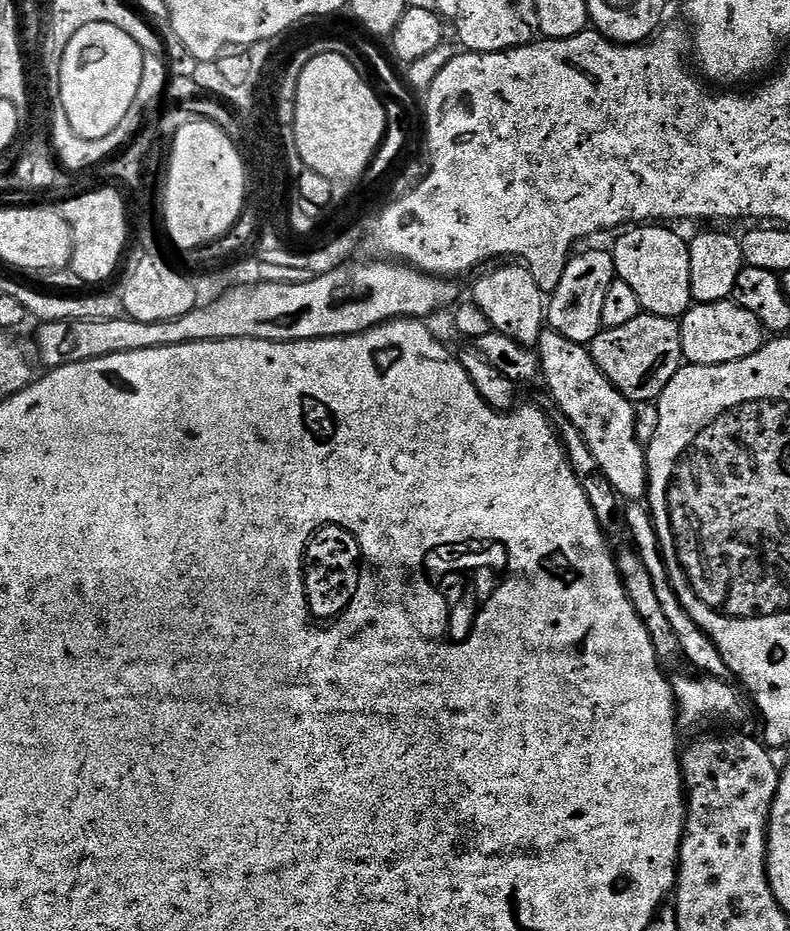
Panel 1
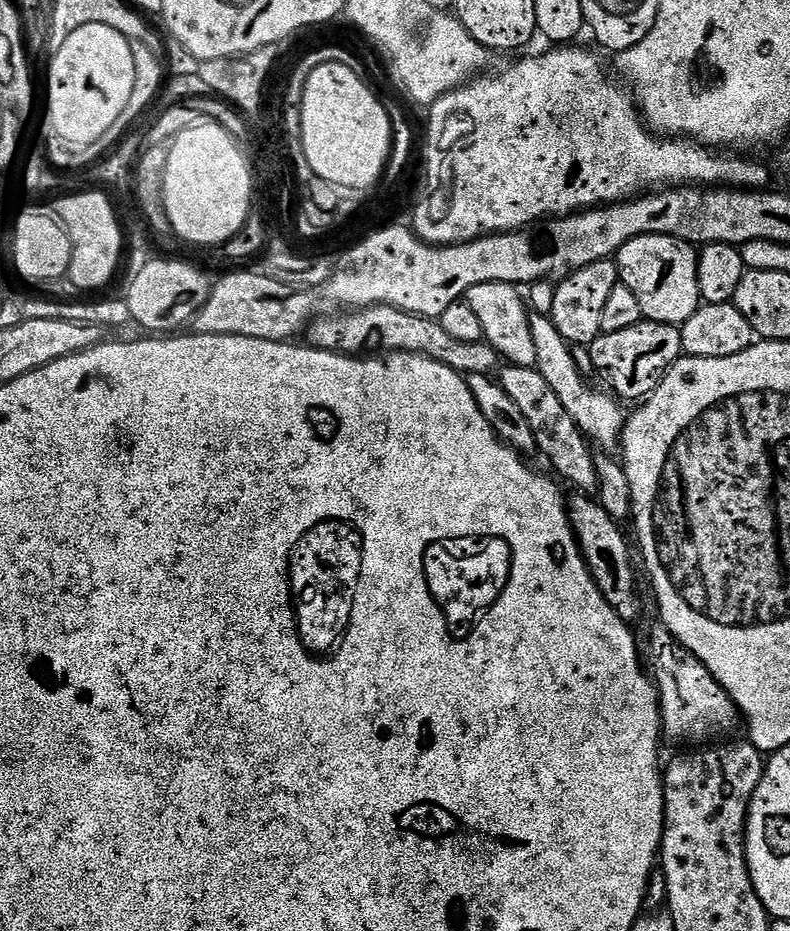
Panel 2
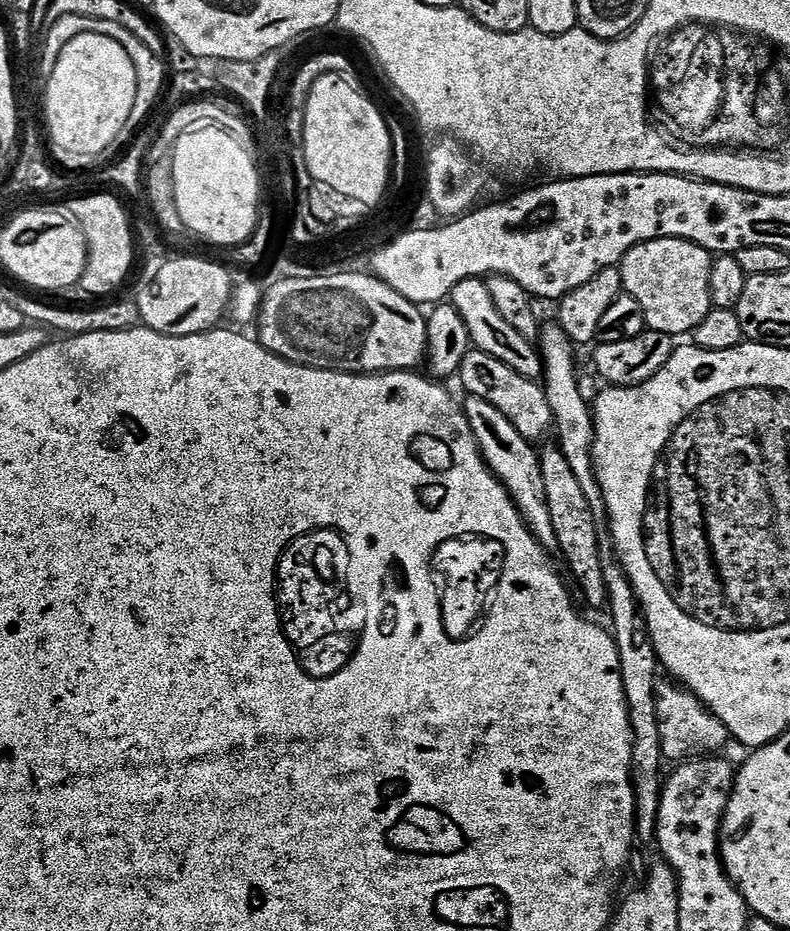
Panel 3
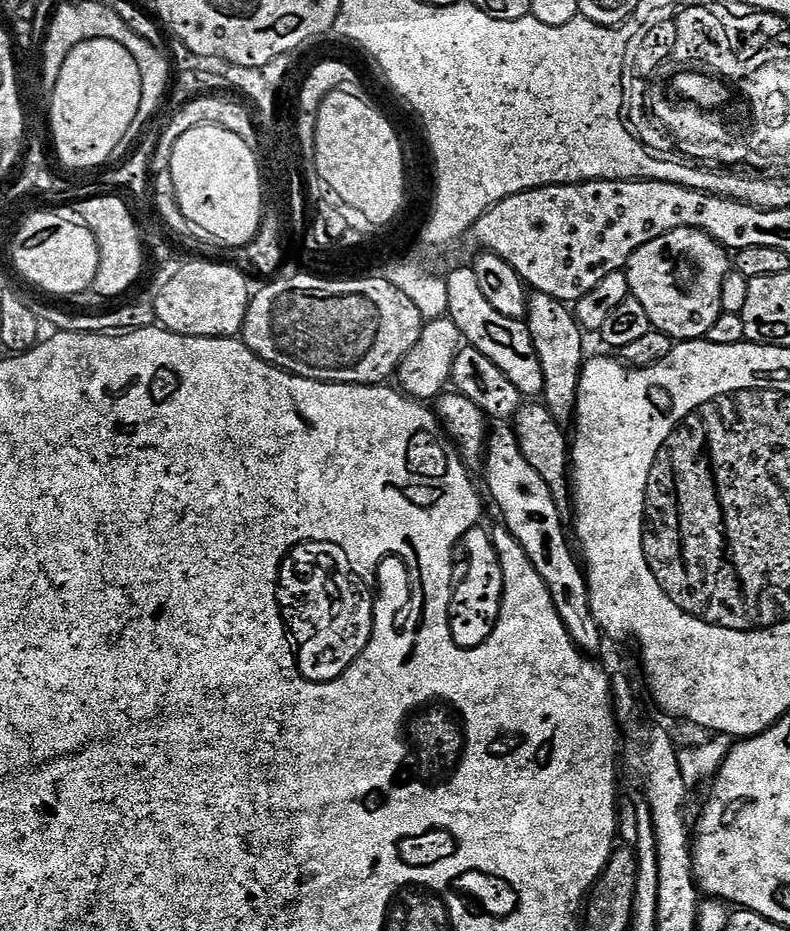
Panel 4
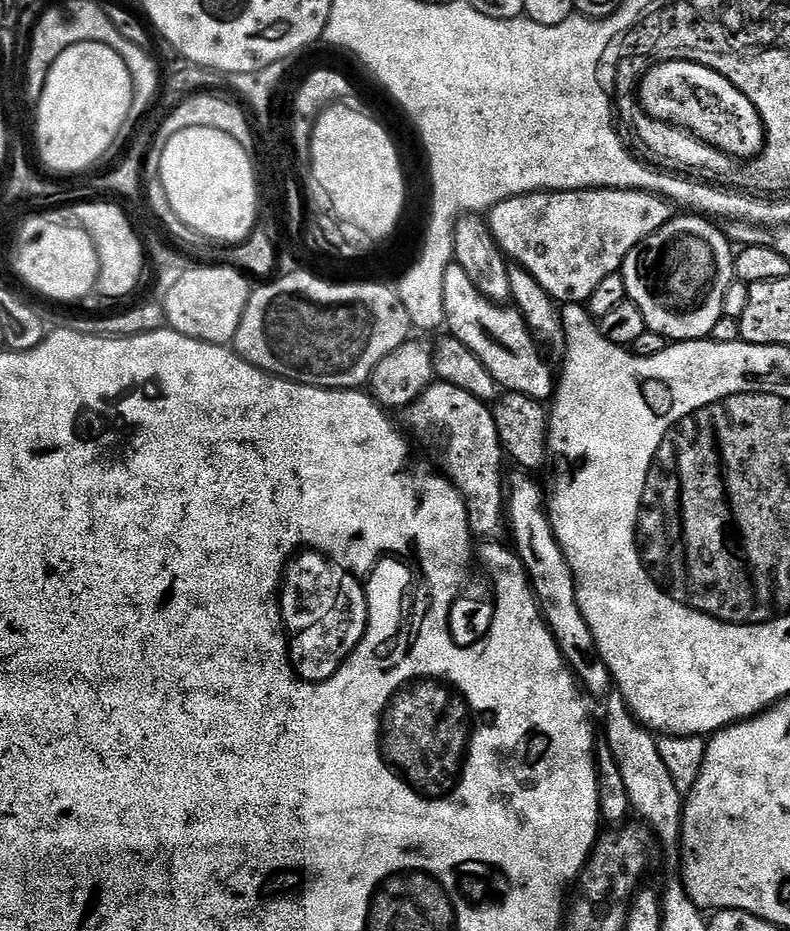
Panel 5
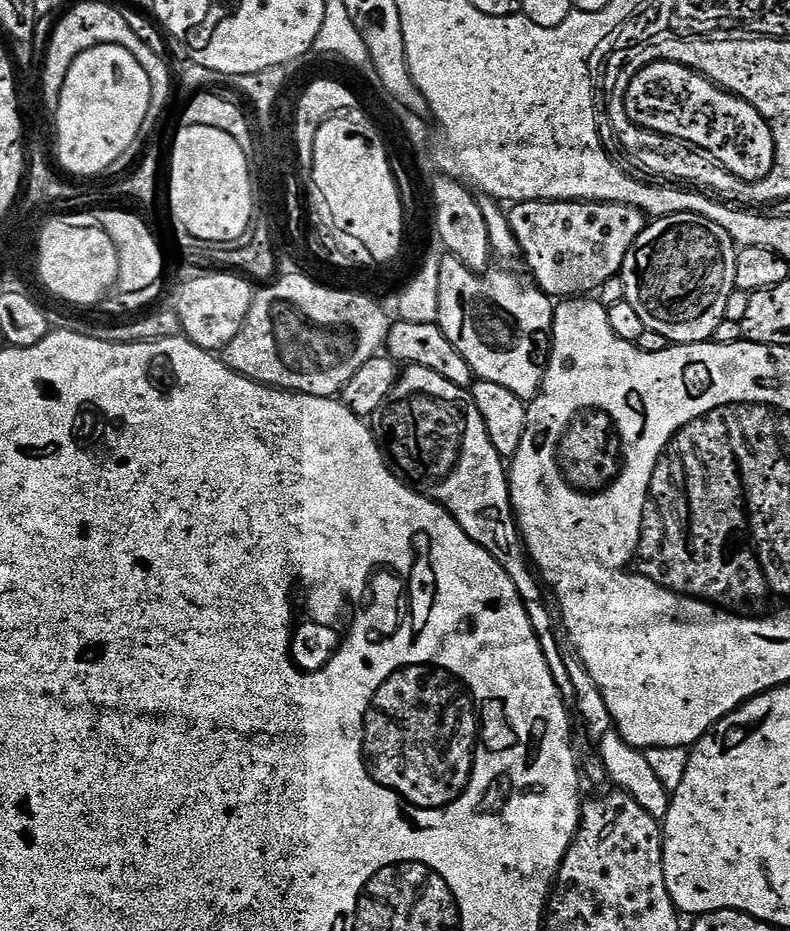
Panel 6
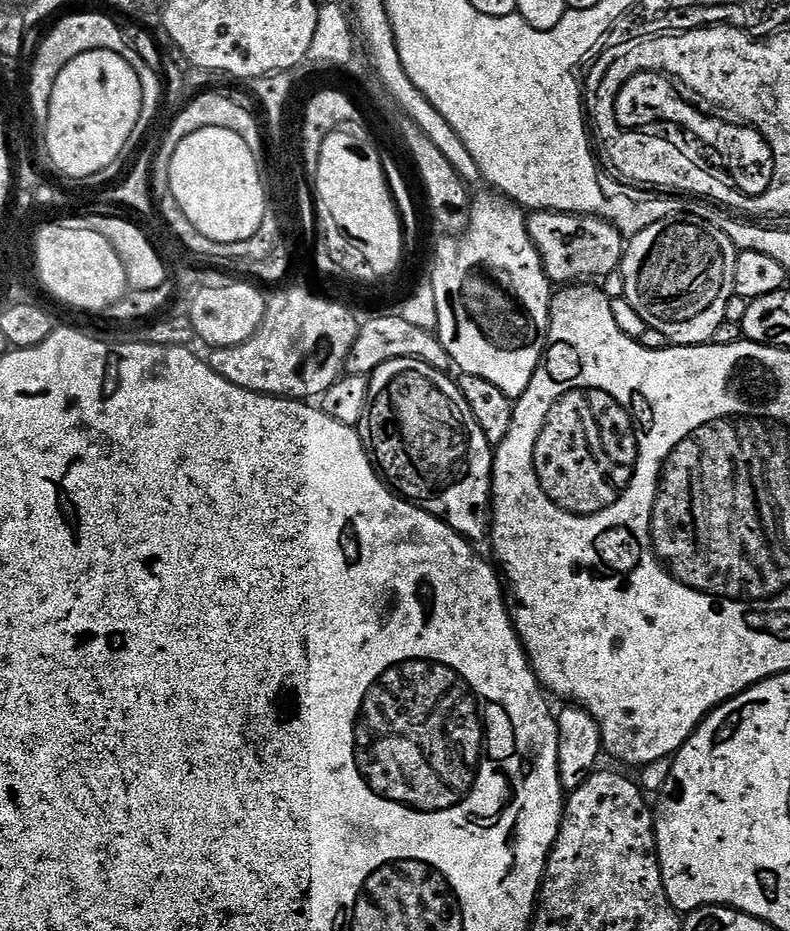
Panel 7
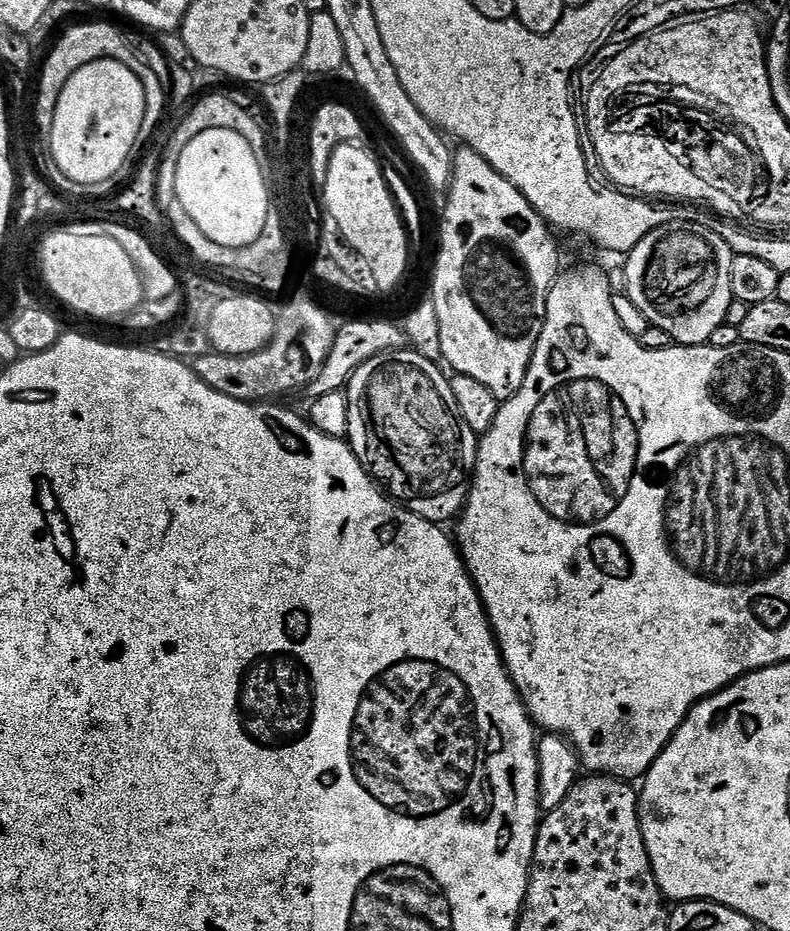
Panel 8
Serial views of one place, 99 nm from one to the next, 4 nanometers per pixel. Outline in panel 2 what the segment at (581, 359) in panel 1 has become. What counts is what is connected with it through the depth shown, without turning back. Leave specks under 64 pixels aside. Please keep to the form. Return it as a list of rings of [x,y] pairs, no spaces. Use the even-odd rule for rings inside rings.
[[[532,314],[529,315],[528,321],[530,322],[530,334],[534,334],[535,368],[540,371],[542,378],[546,378],[546,382],[550,382],[550,390],[554,390],[554,394],[558,394],[562,406],[566,406],[566,414],[570,414],[570,418],[574,418],[574,422],[581,432],[597,449],[612,450],[612,447],[615,449],[624,434],[626,419],[625,413],[620,413],[618,406],[620,404],[607,391],[599,392],[598,389],[591,388],[584,381],[584,376],[580,373],[575,358],[572,357],[573,349],[568,341],[562,338],[562,334],[558,334],[551,316]]]

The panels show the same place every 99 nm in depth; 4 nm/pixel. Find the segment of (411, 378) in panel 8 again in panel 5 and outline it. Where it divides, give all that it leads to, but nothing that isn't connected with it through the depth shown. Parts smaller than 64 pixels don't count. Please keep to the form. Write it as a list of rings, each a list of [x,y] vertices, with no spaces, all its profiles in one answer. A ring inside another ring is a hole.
[[[433,382],[413,404],[403,409],[402,416],[405,426],[412,431],[411,439],[413,441],[416,439],[428,451],[429,458],[437,464],[435,467],[460,491],[460,497],[468,507],[468,526],[471,535],[492,536],[500,527],[503,529],[506,524],[506,484],[504,488],[503,472],[506,453],[500,447],[491,407],[485,401],[466,394],[466,390],[458,390],[458,386]]]

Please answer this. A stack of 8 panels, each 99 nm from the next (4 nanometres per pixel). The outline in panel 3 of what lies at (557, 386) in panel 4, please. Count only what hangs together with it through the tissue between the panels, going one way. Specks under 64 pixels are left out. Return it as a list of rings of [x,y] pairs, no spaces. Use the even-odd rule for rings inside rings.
[[[548,322],[543,325],[538,344],[542,349],[544,361],[542,377],[544,393],[550,402],[552,419],[558,425],[558,432],[560,428],[558,447],[570,462],[570,468],[578,477],[578,482],[581,483],[594,514],[597,518],[603,517],[606,512],[603,488],[596,476],[596,462],[592,457],[592,443],[596,440],[596,422],[593,409],[589,401],[588,404],[584,401],[584,392],[580,389],[579,378],[576,377],[577,345],[573,343],[567,330],[559,322]]]

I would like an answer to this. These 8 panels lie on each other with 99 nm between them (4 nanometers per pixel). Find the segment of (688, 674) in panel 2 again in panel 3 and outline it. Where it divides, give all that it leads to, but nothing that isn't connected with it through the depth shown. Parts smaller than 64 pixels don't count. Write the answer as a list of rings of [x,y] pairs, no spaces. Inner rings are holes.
[[[664,686],[658,693],[657,718],[663,757],[678,764],[719,753],[718,750],[729,741],[728,728],[695,693],[682,686],[676,687]]]

